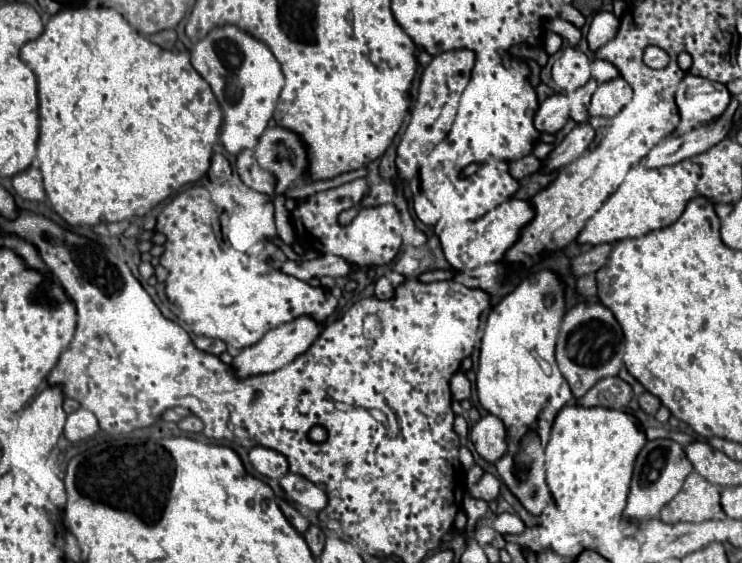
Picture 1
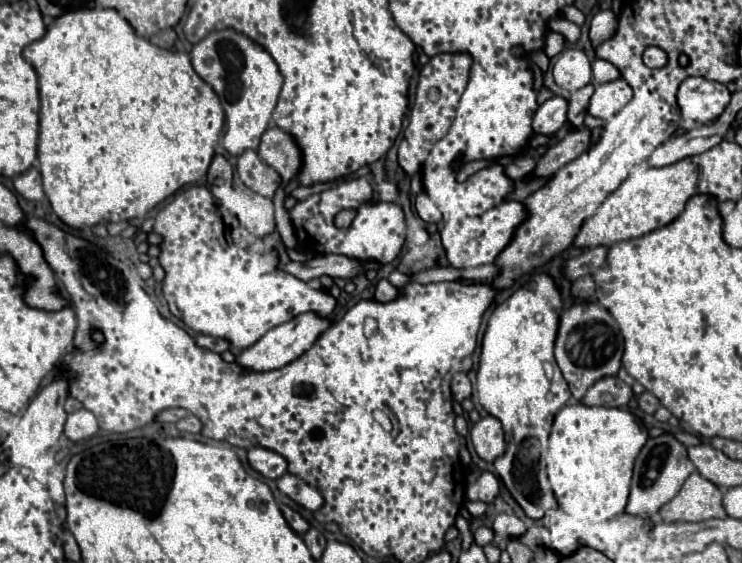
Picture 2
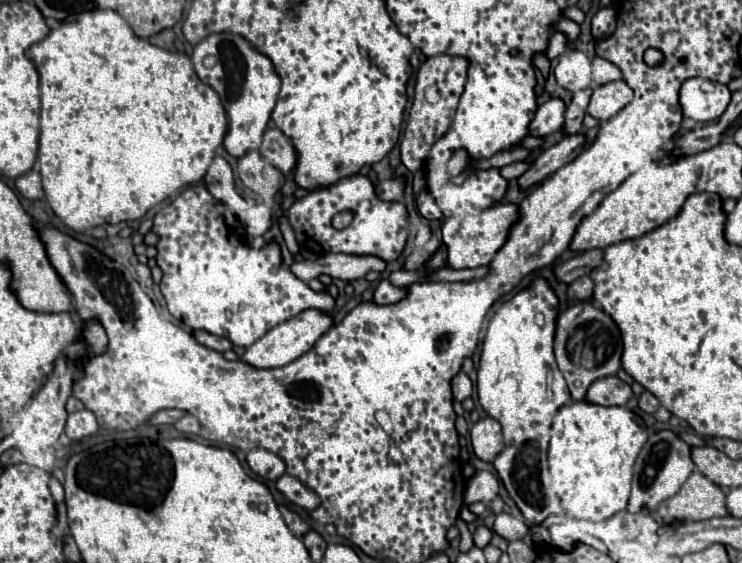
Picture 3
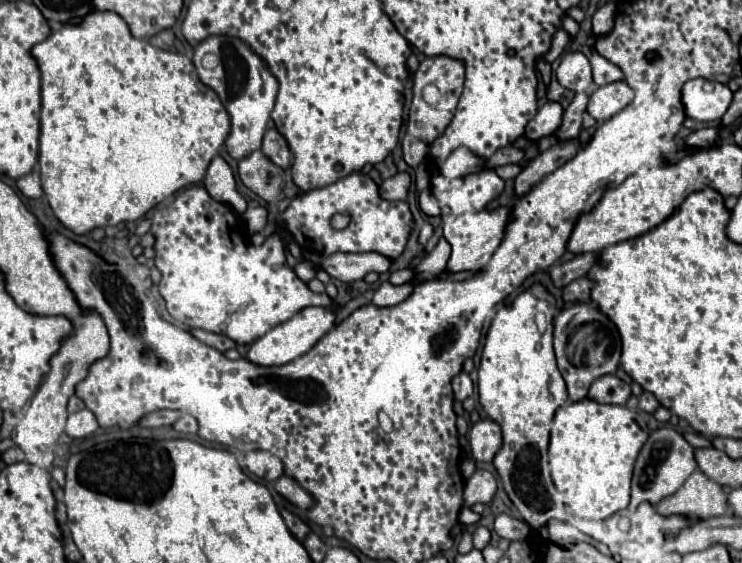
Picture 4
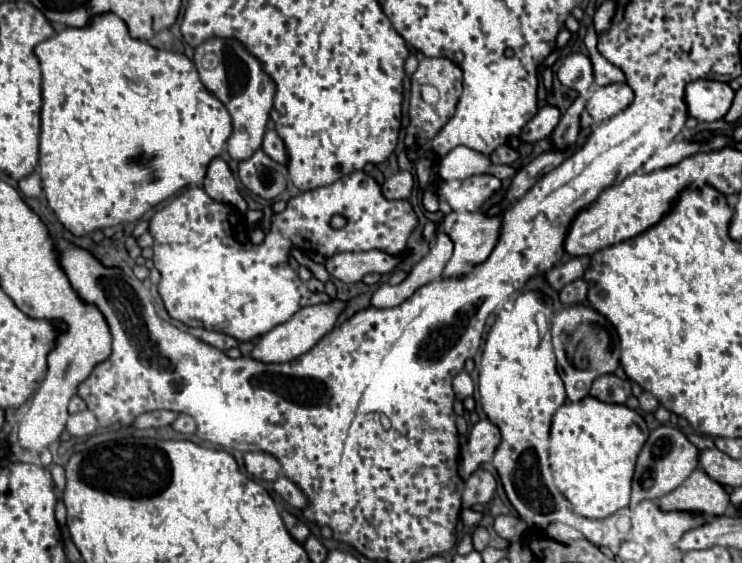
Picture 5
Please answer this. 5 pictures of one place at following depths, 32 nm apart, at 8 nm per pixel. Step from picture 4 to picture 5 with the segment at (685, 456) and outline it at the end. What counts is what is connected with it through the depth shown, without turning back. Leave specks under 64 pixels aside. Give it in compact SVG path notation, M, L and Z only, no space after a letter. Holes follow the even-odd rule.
M658 426L650 432L644 448L638 454L636 474L632 480L632 498L630 508L642 500L660 500L664 494L676 490L690 474L698 468L698 448L688 442L688 438L672 426Z

